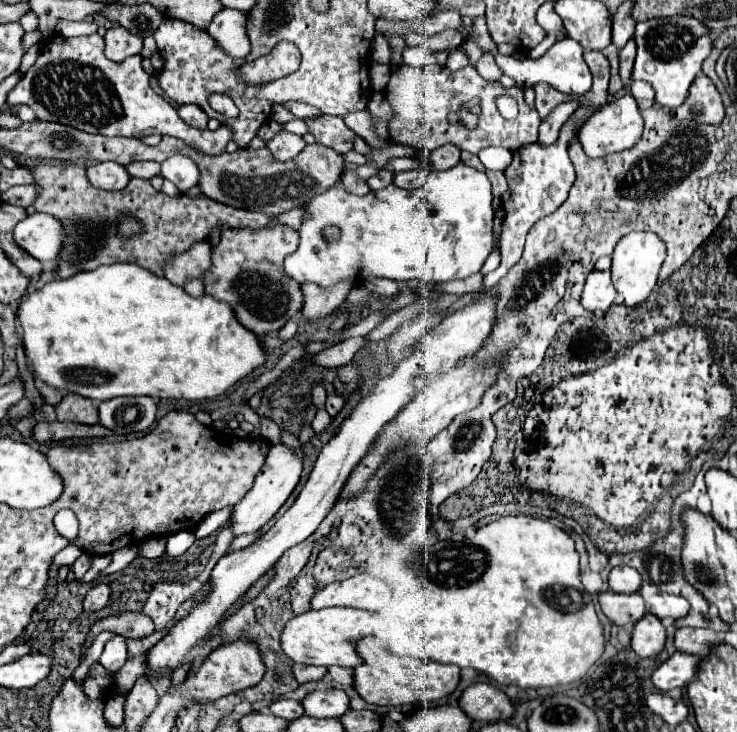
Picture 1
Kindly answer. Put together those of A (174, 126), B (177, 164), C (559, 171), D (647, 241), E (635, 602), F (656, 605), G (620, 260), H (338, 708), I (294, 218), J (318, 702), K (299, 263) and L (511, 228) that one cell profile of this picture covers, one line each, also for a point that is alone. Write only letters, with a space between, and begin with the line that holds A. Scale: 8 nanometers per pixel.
A
B
C L
D G
E
F
H J
I
K

